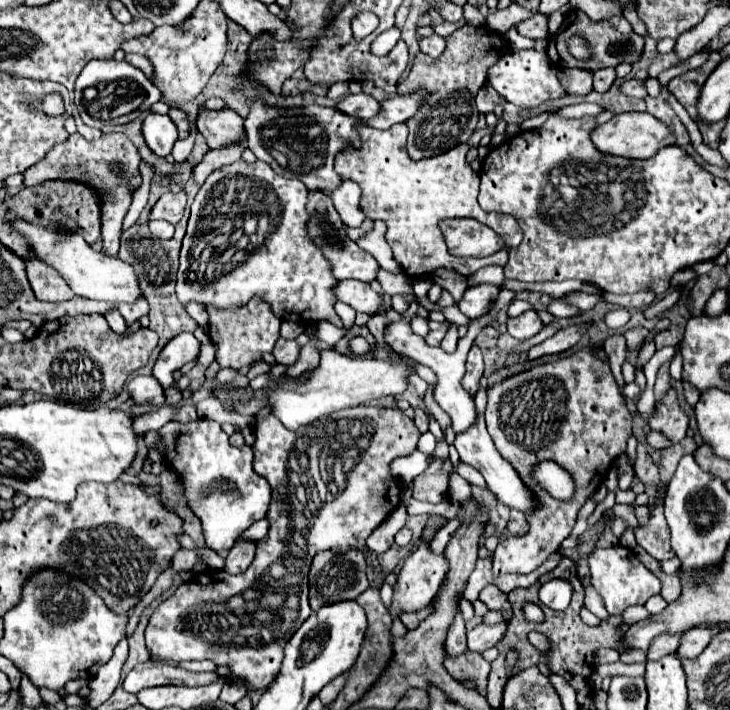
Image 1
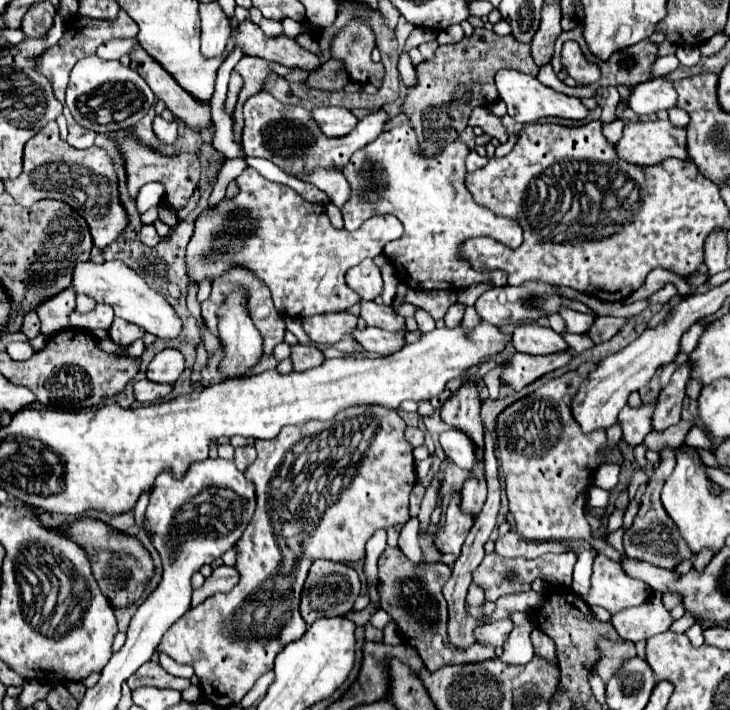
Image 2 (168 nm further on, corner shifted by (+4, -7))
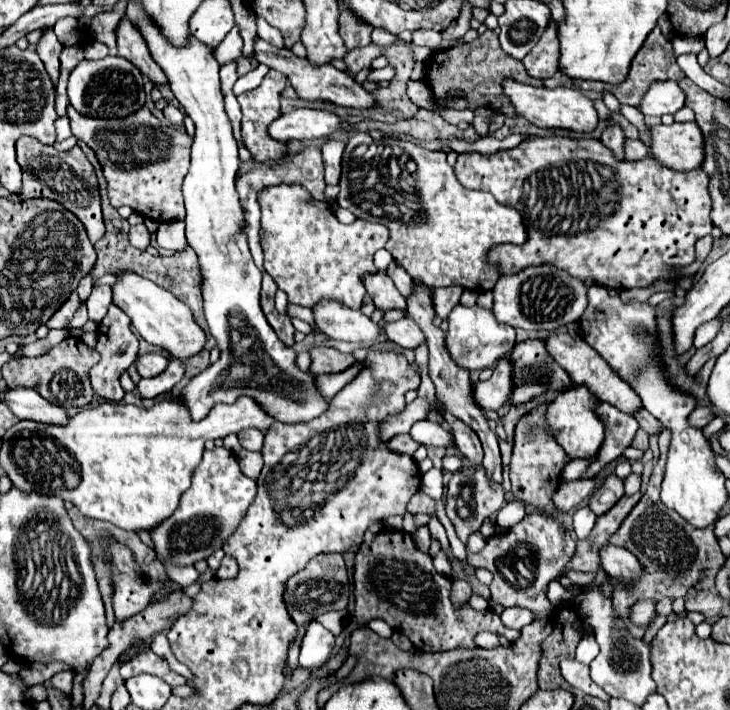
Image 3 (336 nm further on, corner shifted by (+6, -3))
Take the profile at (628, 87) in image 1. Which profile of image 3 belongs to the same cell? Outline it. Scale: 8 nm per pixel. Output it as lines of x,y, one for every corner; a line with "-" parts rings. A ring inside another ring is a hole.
675,81
653,83
641,101
643,115
675,115
685,105
685,93

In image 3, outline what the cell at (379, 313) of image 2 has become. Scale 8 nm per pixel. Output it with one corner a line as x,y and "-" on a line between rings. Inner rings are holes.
403,317
395,323
385,325
385,333
389,341
397,343
403,349
417,349
419,345
425,343
425,335
421,333
421,327
411,317

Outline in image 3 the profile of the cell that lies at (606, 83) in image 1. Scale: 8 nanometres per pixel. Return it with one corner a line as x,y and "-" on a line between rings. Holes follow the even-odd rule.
609,125
603,135
601,135
601,143
605,143
605,147
615,153
617,159
625,159
623,155
623,143
625,143
625,137
621,133
621,127
619,125

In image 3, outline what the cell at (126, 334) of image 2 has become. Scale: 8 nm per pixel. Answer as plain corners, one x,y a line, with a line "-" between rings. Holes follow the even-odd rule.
111,305
109,313
105,315
105,319
97,327
97,347
95,347
95,351
101,355
101,359
89,371
95,395
99,395
105,401
113,401
113,403
119,403
125,397
125,391
119,385
119,377
137,359
137,345
139,343
137,343
137,337
133,333
133,329
131,329
129,317
121,309
117,309
115,305

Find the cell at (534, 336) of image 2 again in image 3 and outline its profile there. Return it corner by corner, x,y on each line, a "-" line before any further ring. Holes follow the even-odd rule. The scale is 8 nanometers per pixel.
559,333
559,335
551,335
547,341
547,351
549,355
561,365
565,367
565,371
569,373
569,377
575,381
575,385
585,385
593,397
597,397
599,401
607,401
611,405
615,405
619,411
627,413
627,415
635,415
637,409
641,409
641,399
639,395
625,383
621,381
611,369
609,365
597,355
595,349
591,349
583,339
573,339
567,333

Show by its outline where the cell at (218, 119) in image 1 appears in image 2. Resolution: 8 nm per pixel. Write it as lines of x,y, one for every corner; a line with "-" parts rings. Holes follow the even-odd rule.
141,47
131,53
131,69
135,69
151,87
157,99
165,103
167,109
173,111
187,127
191,129
207,129
213,125
211,105
203,105
203,101
195,101
191,93
187,93
169,73

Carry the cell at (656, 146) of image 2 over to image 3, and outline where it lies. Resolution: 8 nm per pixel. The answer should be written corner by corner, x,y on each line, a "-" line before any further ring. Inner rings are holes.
673,123
651,127
651,155
675,171
693,171
705,159
703,137
697,123

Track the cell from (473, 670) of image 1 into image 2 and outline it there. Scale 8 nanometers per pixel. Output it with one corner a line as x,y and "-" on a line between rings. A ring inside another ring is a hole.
387,547
379,557
379,581
383,585
381,609
385,609
397,621
405,643
417,647
427,671
437,671
439,667
453,663
481,663
495,657
491,645
471,645
469,649
457,649
447,641
447,603
441,589
449,575
451,569
445,563
435,563
423,573
415,573
415,565
401,553
399,547

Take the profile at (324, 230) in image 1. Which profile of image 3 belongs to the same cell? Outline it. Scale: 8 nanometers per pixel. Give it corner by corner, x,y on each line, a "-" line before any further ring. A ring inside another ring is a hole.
385,273
367,275
365,277
365,287
367,287
367,293
373,297
373,303
377,305
377,309
381,309
383,313
387,313
391,309
399,309
407,315
405,297
397,291
393,281

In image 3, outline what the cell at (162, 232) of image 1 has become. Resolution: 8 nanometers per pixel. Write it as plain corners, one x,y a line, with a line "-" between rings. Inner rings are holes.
143,223
133,225
133,227
129,229
129,241
131,241
131,245
133,245
133,247
137,247
137,249
141,249
141,251
143,251
143,249
147,249
147,245
151,243
147,227
145,227

